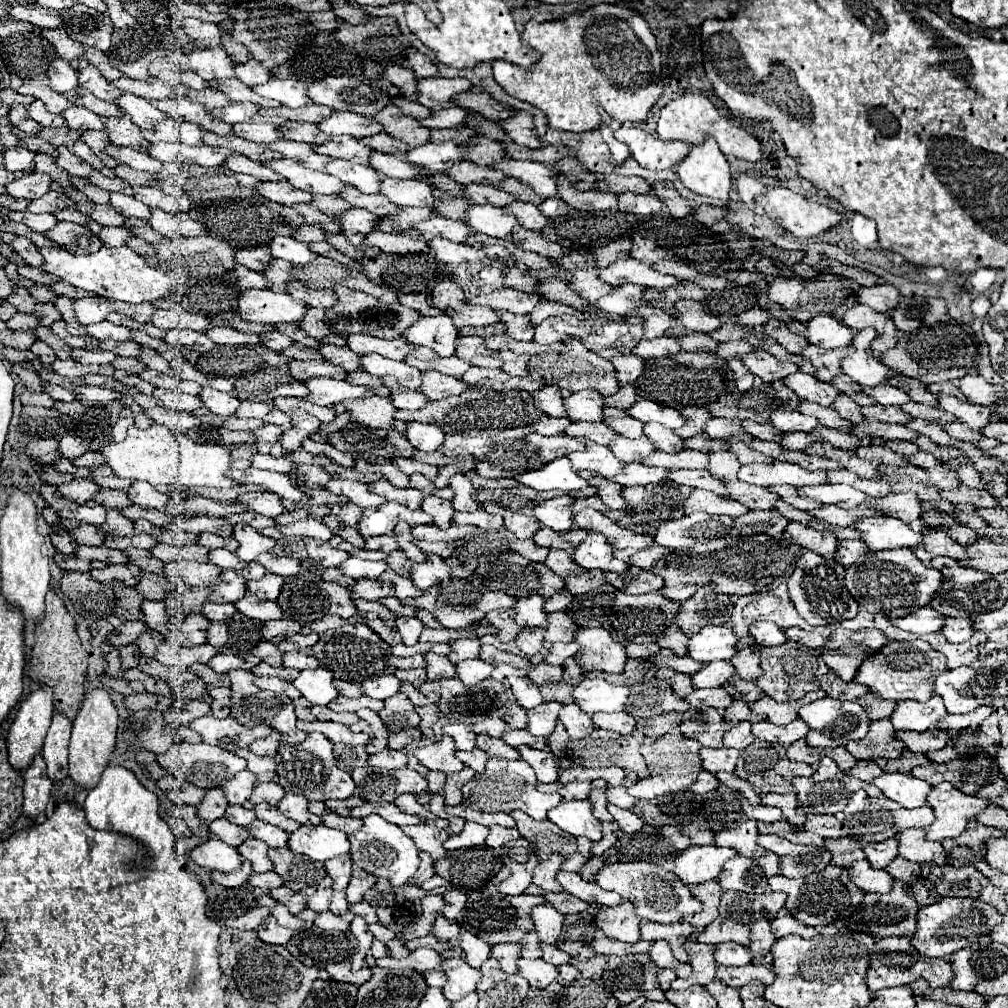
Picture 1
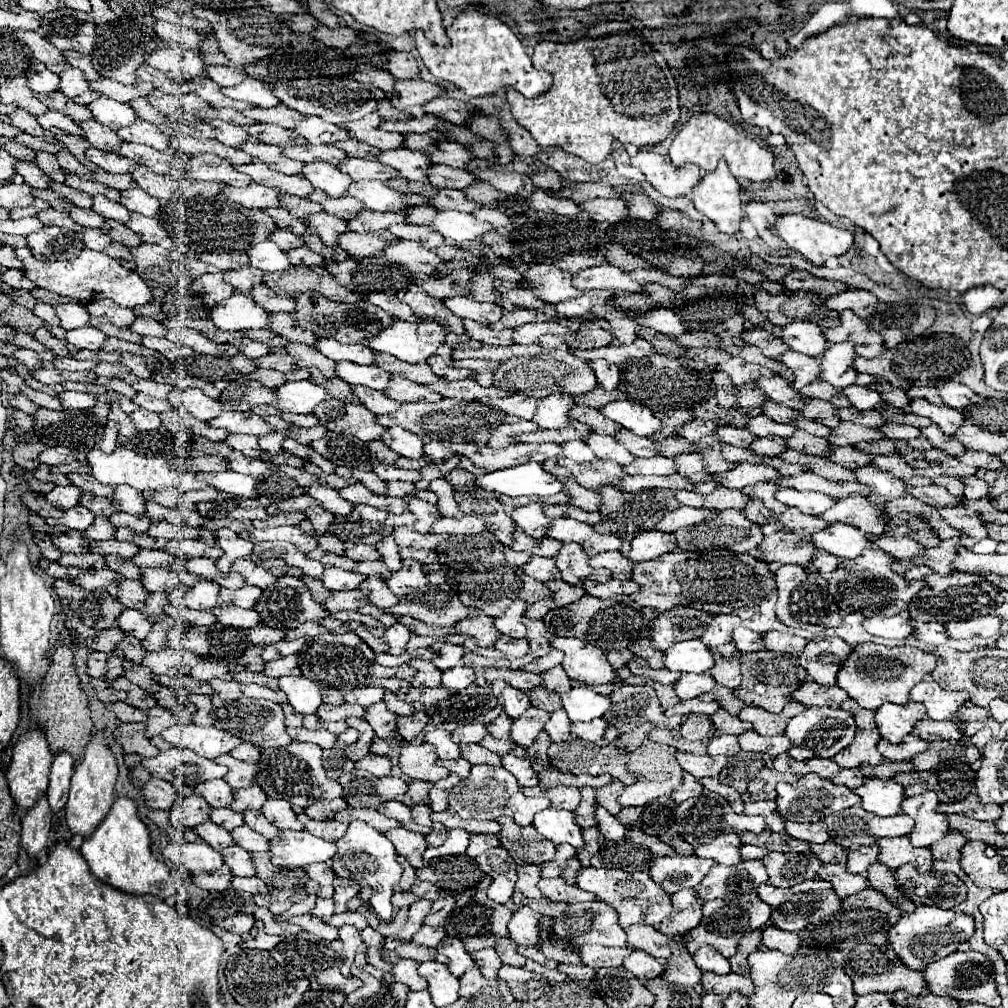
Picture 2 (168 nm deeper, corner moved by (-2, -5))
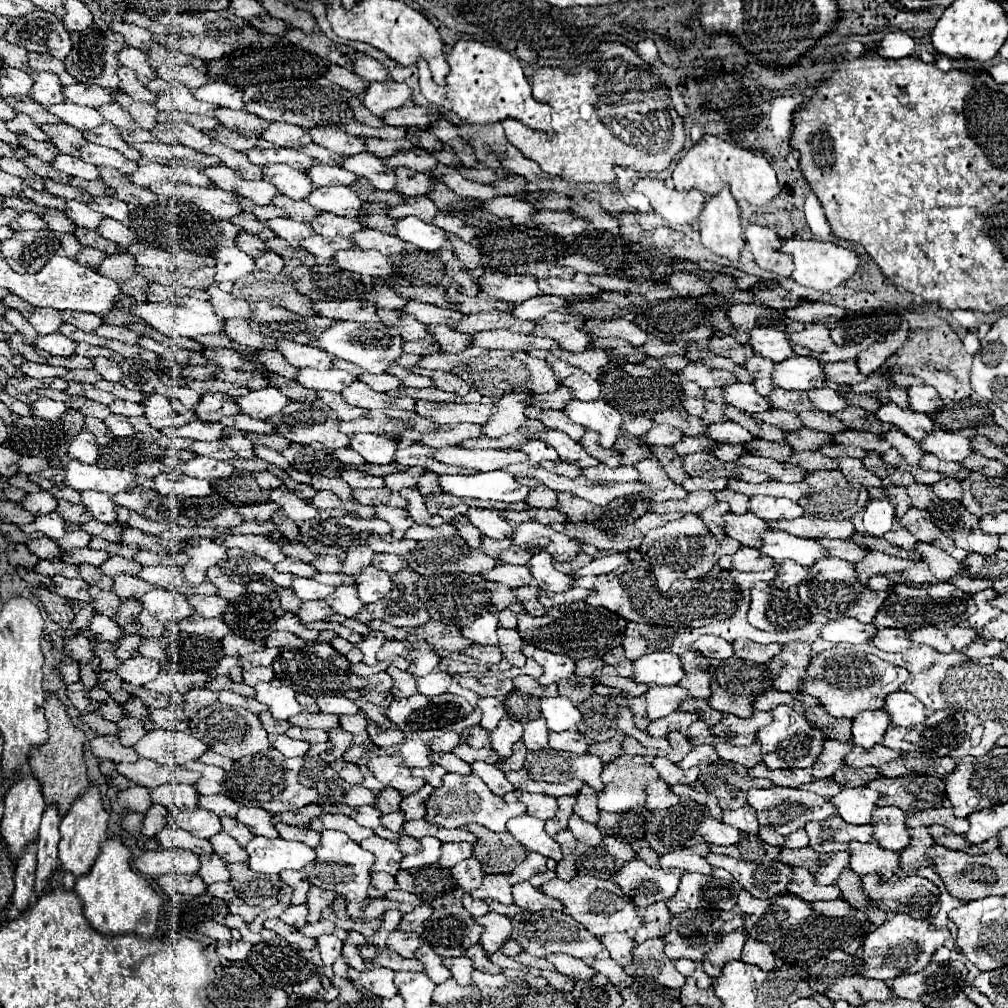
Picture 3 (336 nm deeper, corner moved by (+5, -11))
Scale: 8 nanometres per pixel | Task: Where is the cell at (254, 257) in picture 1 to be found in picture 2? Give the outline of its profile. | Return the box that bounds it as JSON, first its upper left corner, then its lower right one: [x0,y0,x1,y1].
[203,252,247,270]

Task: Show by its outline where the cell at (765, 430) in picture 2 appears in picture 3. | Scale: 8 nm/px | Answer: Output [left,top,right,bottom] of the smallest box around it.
[706,420,754,444]

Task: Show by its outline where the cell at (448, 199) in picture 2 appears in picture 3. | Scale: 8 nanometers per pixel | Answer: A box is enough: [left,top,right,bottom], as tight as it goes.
[390,196,440,220]

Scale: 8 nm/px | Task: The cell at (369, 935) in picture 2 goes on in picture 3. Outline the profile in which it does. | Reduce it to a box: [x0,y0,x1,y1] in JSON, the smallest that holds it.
[342,940,366,970]

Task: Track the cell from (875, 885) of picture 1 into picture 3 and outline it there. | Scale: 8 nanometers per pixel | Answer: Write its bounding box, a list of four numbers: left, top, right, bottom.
[788,868,840,902]

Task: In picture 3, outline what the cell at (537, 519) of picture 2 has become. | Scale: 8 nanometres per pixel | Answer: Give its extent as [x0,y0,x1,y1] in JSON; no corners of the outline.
[466,508,512,538]

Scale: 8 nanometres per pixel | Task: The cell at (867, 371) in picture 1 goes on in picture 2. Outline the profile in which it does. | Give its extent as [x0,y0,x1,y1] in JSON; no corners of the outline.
[819,342,855,388]

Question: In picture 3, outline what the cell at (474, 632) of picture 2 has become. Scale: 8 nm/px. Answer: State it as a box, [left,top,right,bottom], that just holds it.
[414,622,474,652]

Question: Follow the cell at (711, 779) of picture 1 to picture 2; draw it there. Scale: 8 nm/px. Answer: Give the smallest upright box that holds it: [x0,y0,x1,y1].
[671,774,703,802]

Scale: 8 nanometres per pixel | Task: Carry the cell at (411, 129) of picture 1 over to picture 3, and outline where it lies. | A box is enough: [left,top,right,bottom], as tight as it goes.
[310,128,366,156]

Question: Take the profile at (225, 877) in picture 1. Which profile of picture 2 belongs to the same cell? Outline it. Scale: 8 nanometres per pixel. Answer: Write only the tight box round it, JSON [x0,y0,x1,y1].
[191,866,231,892]

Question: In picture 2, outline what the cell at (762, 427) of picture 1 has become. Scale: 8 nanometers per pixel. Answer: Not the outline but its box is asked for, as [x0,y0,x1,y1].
[715,426,755,448]

